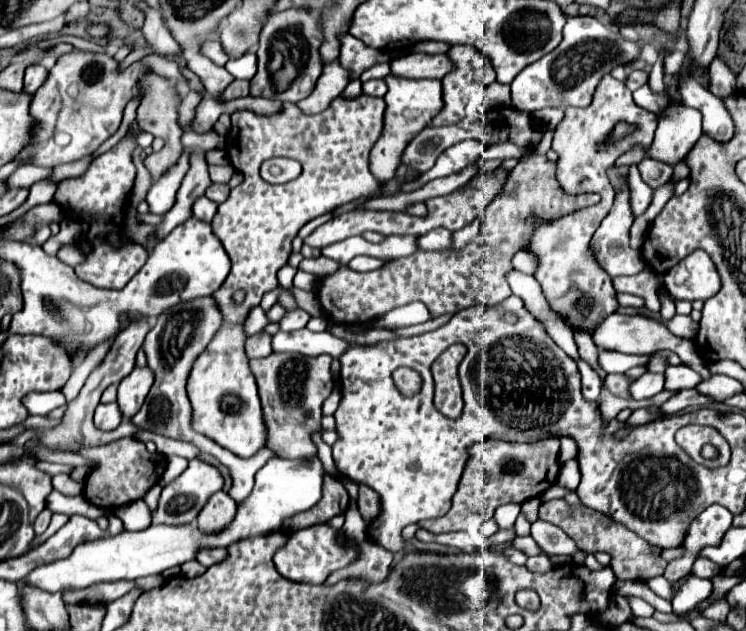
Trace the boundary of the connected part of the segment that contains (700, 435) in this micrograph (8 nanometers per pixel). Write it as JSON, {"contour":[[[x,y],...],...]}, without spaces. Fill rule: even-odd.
{"contour":[[[687,425],[683,429],[677,431],[675,435],[677,443],[697,461],[697,463],[705,463],[707,467],[723,467],[725,463],[729,463],[729,445],[725,443],[725,439],[719,435],[719,431],[713,431],[713,427],[701,427],[701,425]],[[703,445],[713,445],[717,447],[717,457],[715,459],[705,459],[701,455]]]}

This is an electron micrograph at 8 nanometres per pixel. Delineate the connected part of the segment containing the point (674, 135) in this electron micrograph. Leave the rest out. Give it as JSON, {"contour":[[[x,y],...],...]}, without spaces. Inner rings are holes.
{"contour":[[[669,107],[659,117],[659,127],[655,131],[655,139],[647,155],[657,161],[675,165],[671,181],[677,182],[689,176],[689,167],[681,159],[687,157],[687,153],[693,149],[699,137],[701,137],[701,113],[689,107],[681,109]]]}

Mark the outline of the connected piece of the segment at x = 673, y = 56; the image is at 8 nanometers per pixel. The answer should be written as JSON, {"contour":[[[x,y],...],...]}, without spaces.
{"contour":[[[675,49],[675,51],[671,51],[669,55],[665,55],[665,59],[663,59],[663,67],[665,67],[665,83],[669,81],[669,75],[675,75],[675,73],[681,69],[683,57],[685,57],[685,53],[683,53],[681,49]]]}

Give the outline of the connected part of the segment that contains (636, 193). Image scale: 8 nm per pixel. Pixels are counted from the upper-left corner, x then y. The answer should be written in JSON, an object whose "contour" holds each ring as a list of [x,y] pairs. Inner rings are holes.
{"contour":[[[637,165],[629,167],[629,189],[631,189],[631,203],[633,203],[633,215],[641,215],[647,211],[653,199],[653,189],[641,179]]]}

